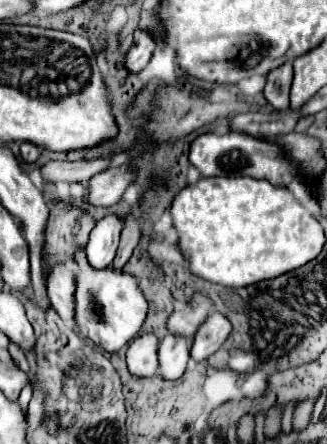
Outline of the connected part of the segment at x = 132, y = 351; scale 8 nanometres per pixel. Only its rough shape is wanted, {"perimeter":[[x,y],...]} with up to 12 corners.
{"perimeter":[[153,333],[139,335],[127,349],[133,377],[157,375]]}

